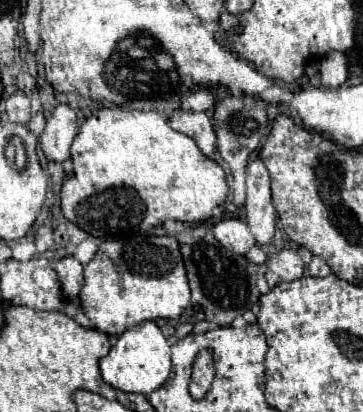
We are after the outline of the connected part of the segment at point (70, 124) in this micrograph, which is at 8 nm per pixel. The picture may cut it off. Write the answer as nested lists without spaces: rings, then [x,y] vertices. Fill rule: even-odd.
[[[58,104],[52,116],[46,120],[46,128],[40,134],[40,146],[48,160],[64,162],[70,154],[70,144],[78,132],[78,118],[72,108]]]

